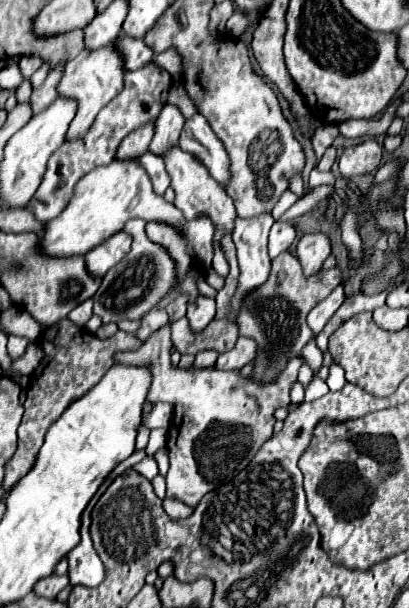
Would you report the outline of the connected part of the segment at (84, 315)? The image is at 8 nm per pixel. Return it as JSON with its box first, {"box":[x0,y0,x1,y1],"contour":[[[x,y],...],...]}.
{"box":[69,300,93,326],"contour":[[[91,300],[79,304],[79,306],[69,314],[69,320],[73,320],[77,326],[85,326],[87,320],[93,316],[93,310],[91,310],[91,308],[93,308],[93,302],[91,302]]]}

